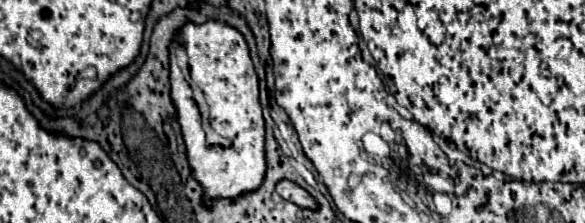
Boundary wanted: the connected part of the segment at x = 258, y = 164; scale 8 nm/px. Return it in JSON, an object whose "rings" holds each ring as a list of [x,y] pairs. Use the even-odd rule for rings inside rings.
{"rings":[[[220,21],[184,25],[170,45],[170,83],[172,101],[178,109],[178,121],[188,149],[188,161],[194,179],[204,187],[204,201],[210,203],[218,197],[236,199],[242,193],[258,189],[266,171],[264,119],[258,101],[258,77],[244,37]],[[176,47],[184,49],[188,67],[178,61]],[[194,87],[198,87],[206,97],[210,109],[210,129],[224,141],[208,143],[202,113],[194,99]]]}

